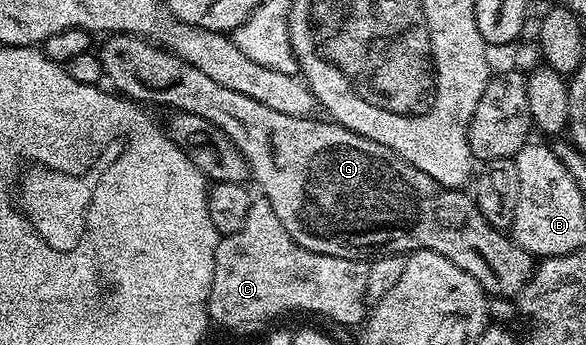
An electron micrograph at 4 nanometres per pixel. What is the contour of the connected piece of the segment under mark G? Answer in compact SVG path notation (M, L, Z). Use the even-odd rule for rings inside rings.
M110 34L107 39L102 50L97 51L103 79L107 83L110 81L109 85L131 102L147 107L171 106L171 111L192 112L216 124L216 128L225 132L232 144L240 148L244 160L250 165L252 182L262 189L259 190L261 197L272 204L272 212L276 212L280 224L288 228L288 236L292 236L296 244L312 252L359 260L384 254L408 255L415 250L436 252L452 260L456 268L464 268L464 272L468 272L468 276L472 276L482 291L494 300L513 299L533 276L535 255L517 246L509 233L493 227L481 215L475 199L469 193L465 194L465 189L441 186L428 176L428 172L420 172L420 168L408 164L408 160L384 148L384 144L376 144L333 120L321 122L318 116L284 116L284 112L276 112L276 108L268 108L260 104L260 100L252 100L252 96L232 92L232 88L216 84L212 76L204 76L200 68L177 58L153 41L136 34Z

